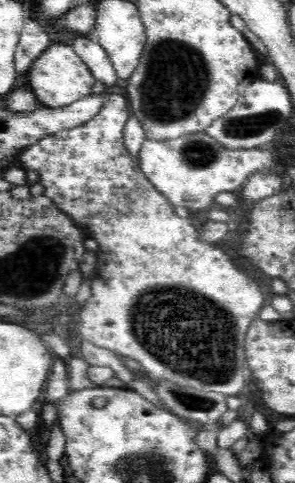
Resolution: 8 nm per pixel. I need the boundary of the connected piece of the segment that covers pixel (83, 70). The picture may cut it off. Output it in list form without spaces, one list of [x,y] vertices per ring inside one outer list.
[[[66,43],[51,44],[30,67],[25,80],[28,81],[38,101],[44,106],[55,109],[71,105],[82,97],[90,95],[92,86],[96,84],[96,77],[92,75],[92,71],[80,56],[76,55],[74,47]]]

